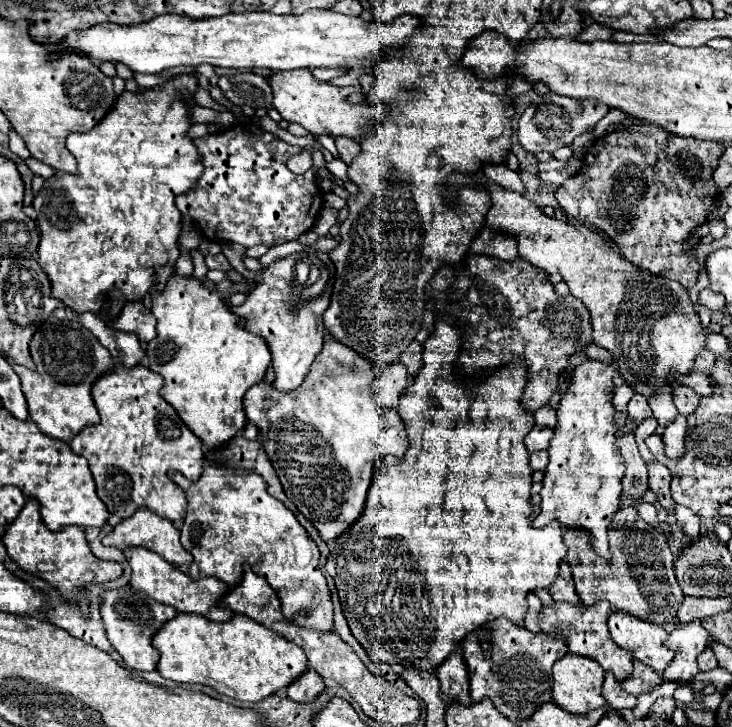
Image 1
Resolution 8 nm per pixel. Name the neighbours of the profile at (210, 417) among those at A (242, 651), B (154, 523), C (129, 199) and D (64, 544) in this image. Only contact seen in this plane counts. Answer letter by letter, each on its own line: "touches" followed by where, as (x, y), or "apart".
A: apart
B: apart
C: touches (164, 285)
D: apart

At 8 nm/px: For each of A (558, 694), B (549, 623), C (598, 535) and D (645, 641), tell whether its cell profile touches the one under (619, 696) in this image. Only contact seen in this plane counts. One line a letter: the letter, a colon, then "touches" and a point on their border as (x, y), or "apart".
A: touches (601, 688)
B: touches (614, 675)
C: apart
D: apart

